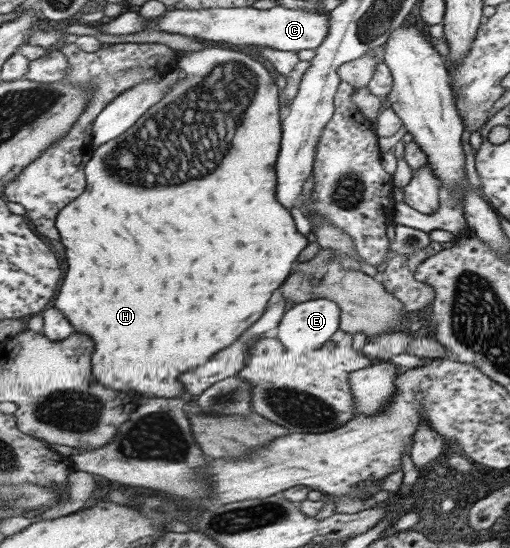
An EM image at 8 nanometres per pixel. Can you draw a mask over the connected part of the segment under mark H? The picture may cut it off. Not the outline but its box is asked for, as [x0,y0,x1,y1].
[56,48,308,400]

